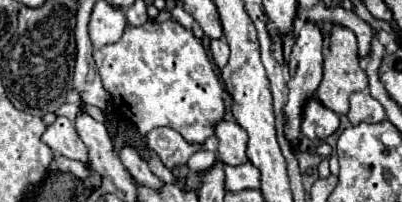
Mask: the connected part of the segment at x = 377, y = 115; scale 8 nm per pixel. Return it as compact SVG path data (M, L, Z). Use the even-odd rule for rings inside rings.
M357 92L351 96L351 110L349 110L347 118L353 126L357 126L359 122L383 122L385 110L367 92Z

